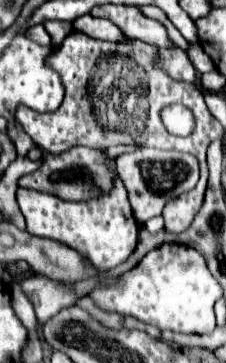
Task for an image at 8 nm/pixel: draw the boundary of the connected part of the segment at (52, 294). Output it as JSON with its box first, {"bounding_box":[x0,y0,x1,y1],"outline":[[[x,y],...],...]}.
{"bounding_box":[22,275,80,327],"outline":[[[32,275],[32,277],[24,279],[22,287],[34,305],[34,311],[38,317],[38,327],[42,327],[42,323],[48,317],[56,315],[64,307],[74,305],[80,299],[72,285],[50,281],[48,277],[42,277],[42,275]]]}

